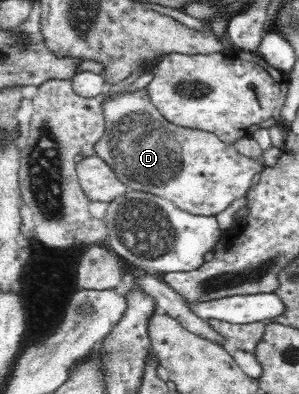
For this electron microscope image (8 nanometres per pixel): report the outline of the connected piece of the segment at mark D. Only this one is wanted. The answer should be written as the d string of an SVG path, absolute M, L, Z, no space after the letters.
M146 88L114 94L103 101L105 132L94 144L93 151L103 159L125 183L130 191L156 195L170 200L176 207L196 215L216 216L228 209L234 201L240 199L253 186L254 177L266 165L262 155L259 158L240 154L233 145L224 143L215 133L201 129L182 128L170 123L152 104Z

